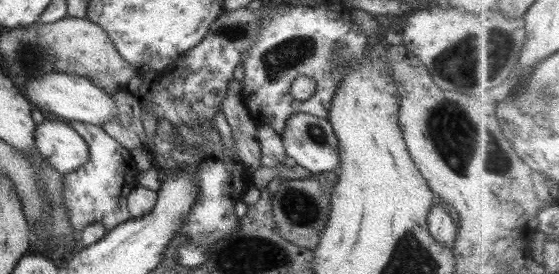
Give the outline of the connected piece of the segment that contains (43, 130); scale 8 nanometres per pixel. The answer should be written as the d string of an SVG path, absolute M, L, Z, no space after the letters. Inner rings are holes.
M43 121L34 129L41 157L56 170L68 174L88 163L89 149L84 138L64 121Z

